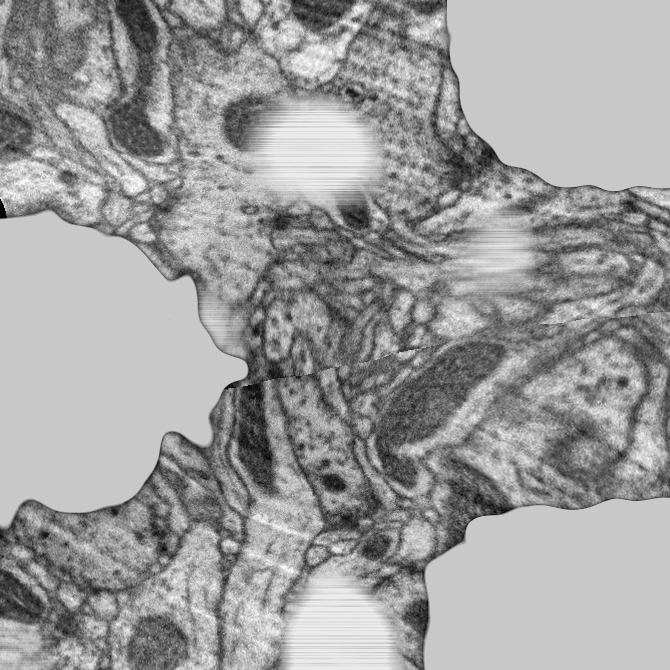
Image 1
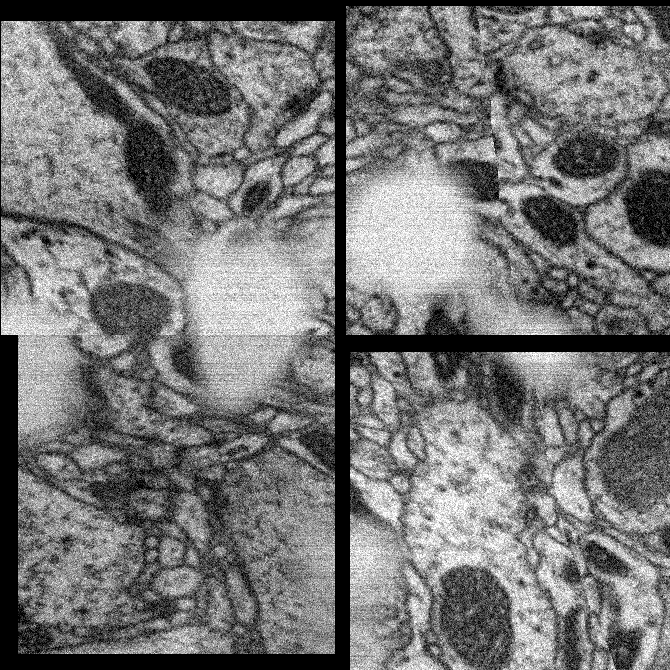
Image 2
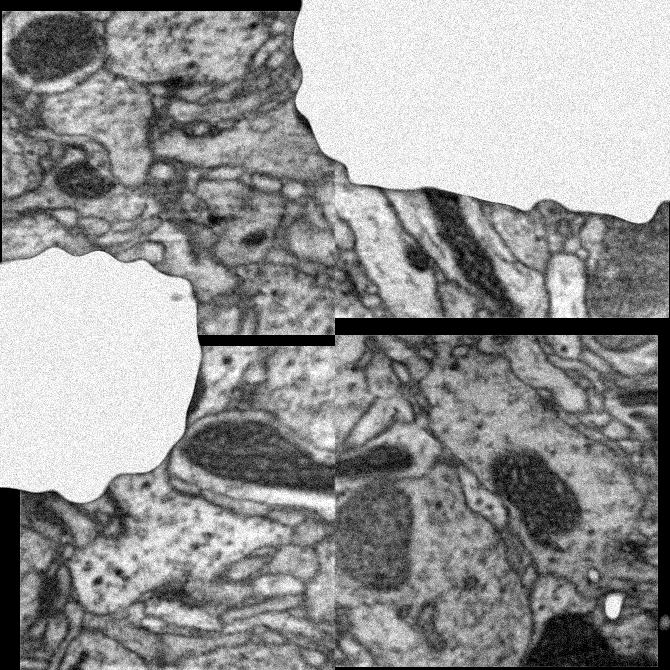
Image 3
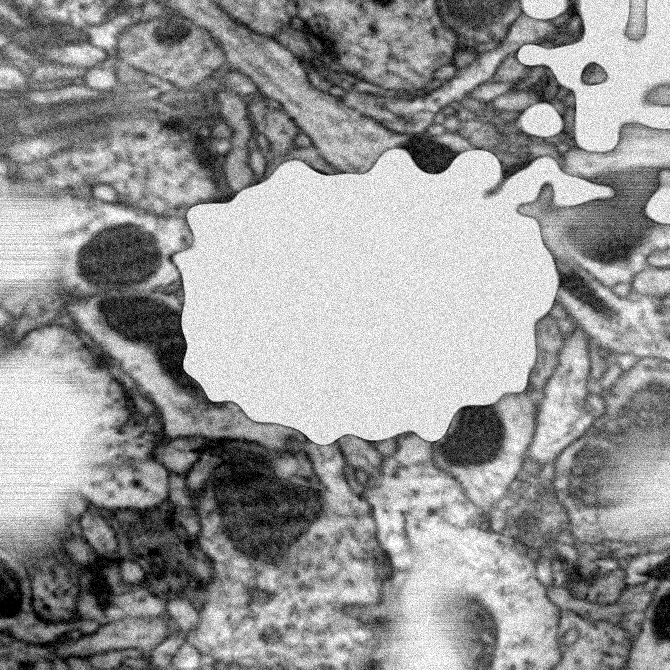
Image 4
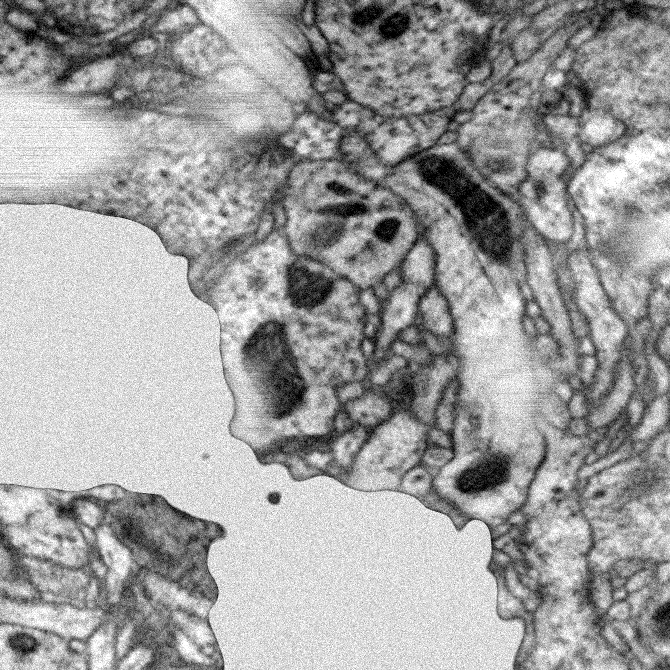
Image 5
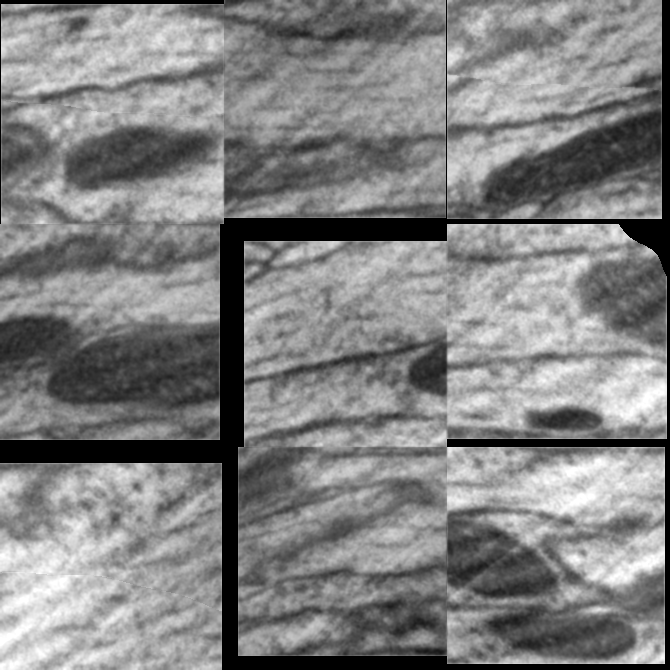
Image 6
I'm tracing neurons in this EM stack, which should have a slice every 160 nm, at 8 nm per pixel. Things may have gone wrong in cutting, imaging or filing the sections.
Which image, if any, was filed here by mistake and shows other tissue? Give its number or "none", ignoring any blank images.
6

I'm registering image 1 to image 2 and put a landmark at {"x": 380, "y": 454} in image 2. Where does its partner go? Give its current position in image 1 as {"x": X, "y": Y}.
{"x": 311, "y": 236}

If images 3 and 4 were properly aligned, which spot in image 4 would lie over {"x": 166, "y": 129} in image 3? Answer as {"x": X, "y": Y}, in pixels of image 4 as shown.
{"x": 293, "y": 66}

